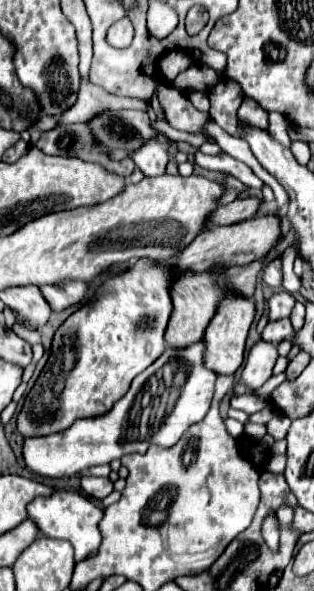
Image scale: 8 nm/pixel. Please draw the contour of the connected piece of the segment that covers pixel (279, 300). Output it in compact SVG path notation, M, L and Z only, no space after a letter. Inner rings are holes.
M286 291L274 293L272 299L268 301L268 317L270 317L270 321L278 321L278 319L288 317L294 303L296 303L296 299L290 293L286 293Z

